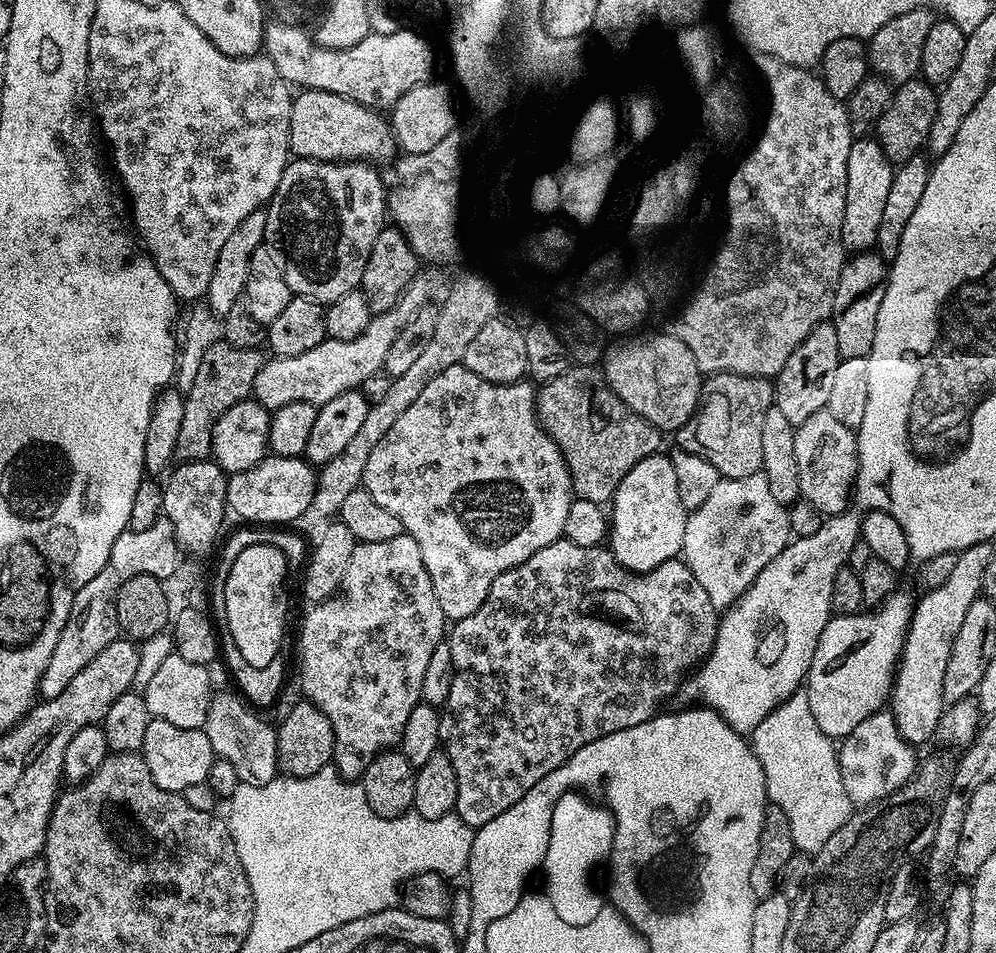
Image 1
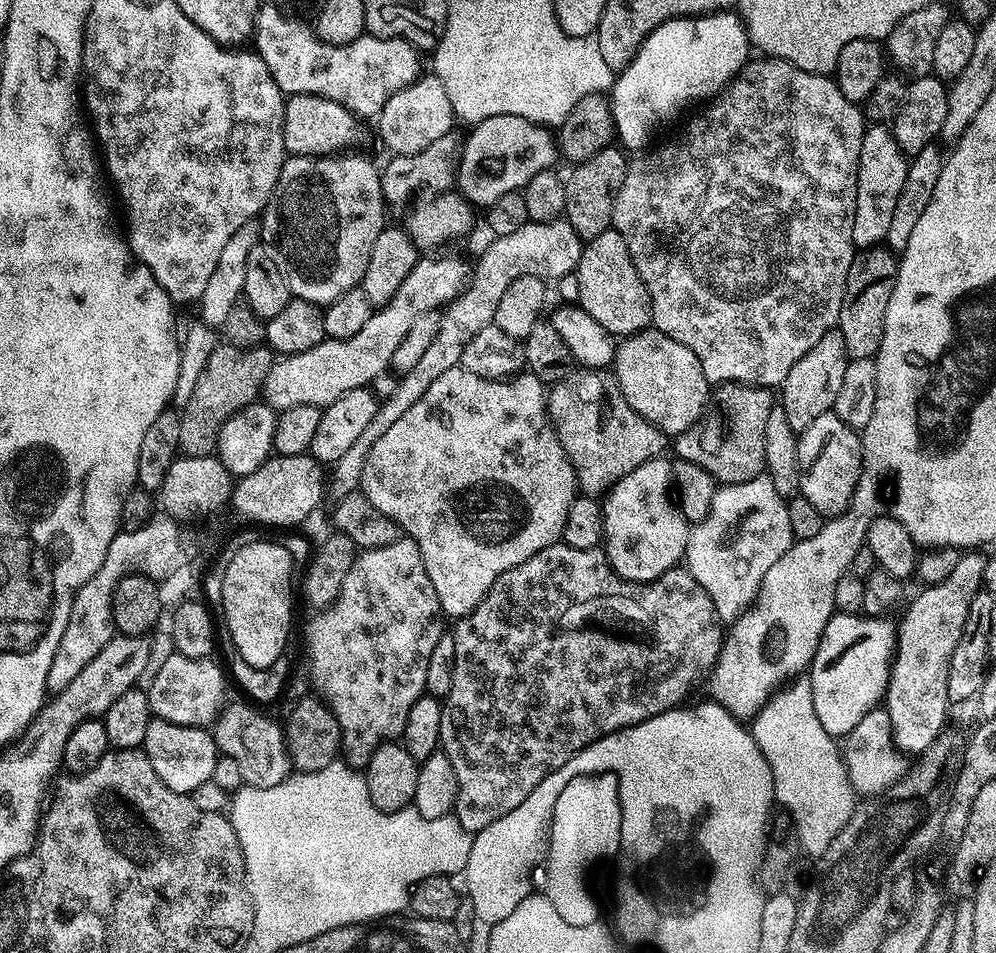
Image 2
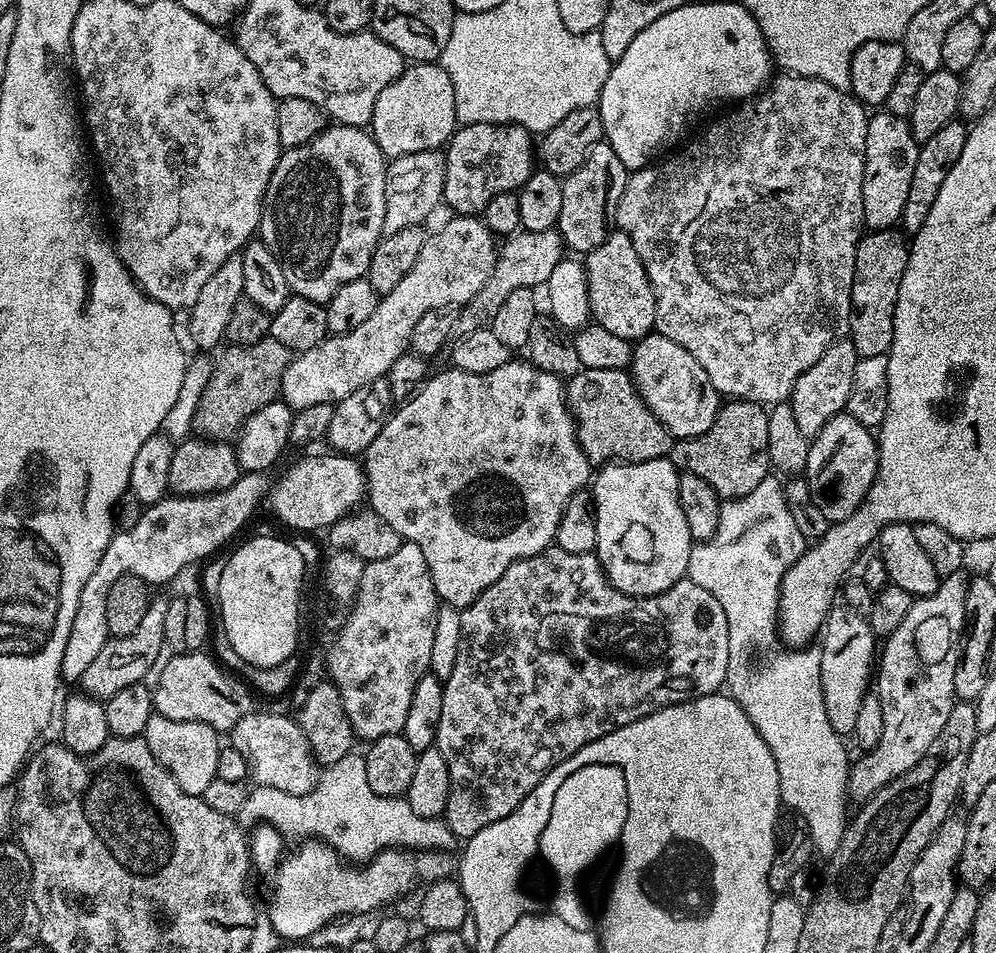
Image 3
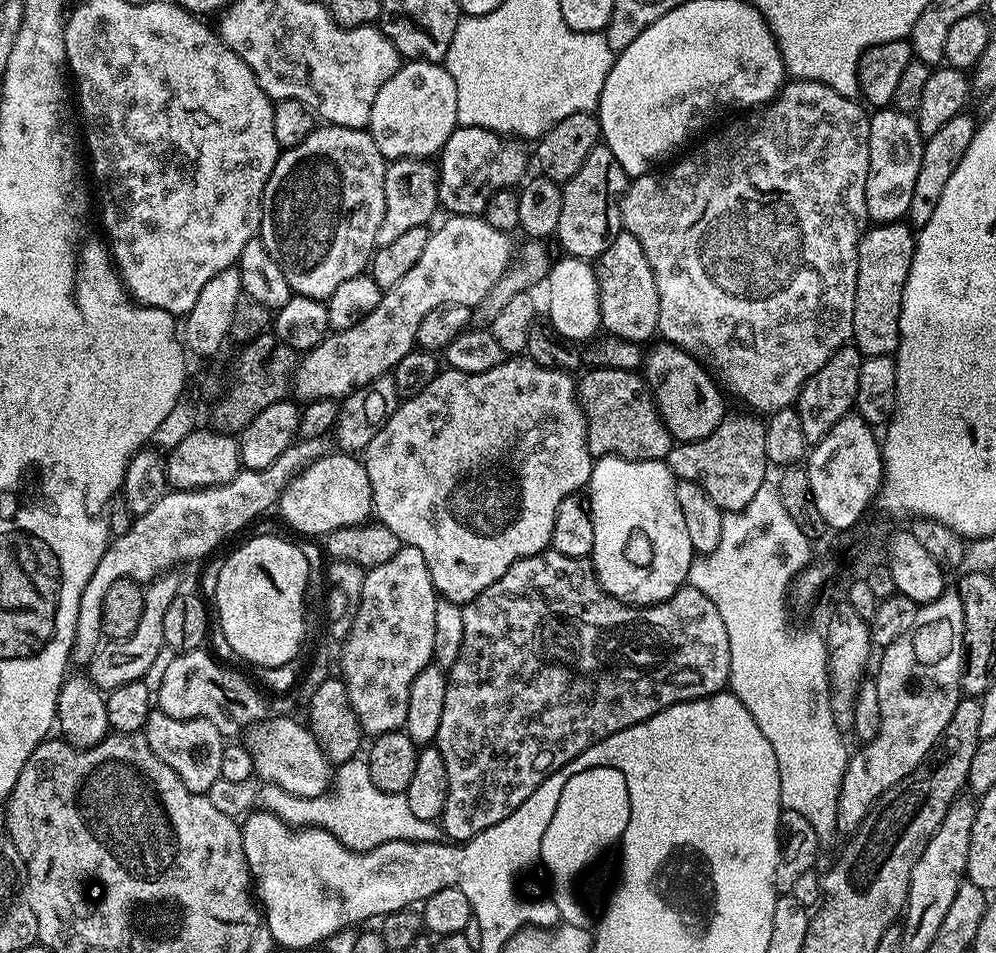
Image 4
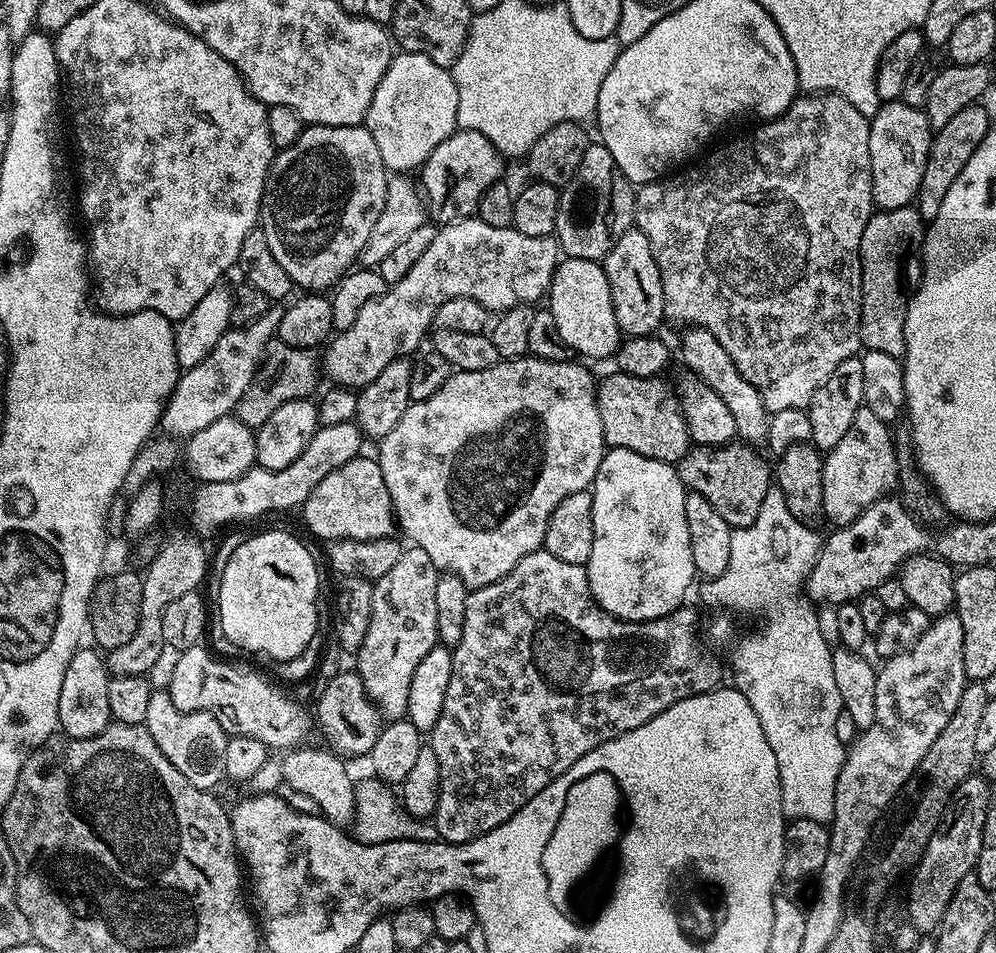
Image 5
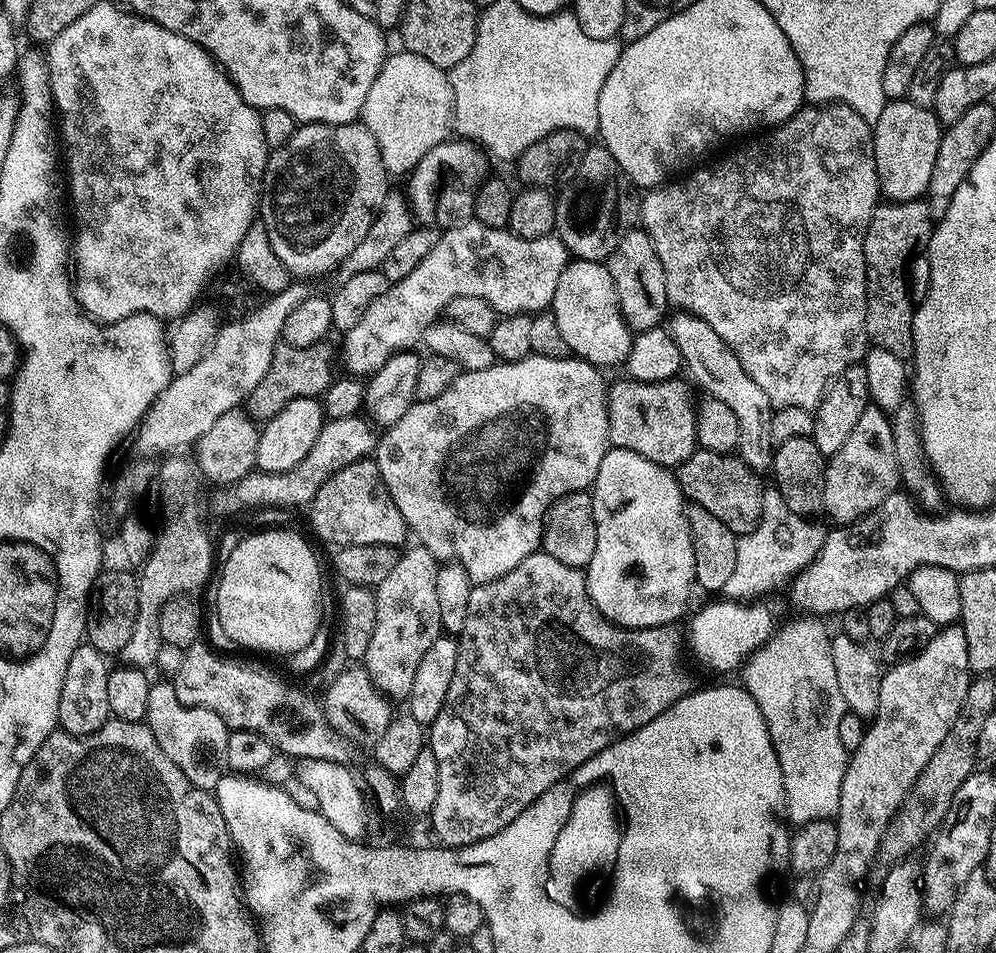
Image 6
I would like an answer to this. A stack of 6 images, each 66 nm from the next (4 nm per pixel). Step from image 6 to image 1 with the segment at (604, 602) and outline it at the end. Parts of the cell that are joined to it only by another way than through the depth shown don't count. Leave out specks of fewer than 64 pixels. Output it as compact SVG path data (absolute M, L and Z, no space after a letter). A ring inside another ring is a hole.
M671 455L642 458L622 478L610 501L610 551L628 572L650 572L683 553L687 521L686 509L678 498Z

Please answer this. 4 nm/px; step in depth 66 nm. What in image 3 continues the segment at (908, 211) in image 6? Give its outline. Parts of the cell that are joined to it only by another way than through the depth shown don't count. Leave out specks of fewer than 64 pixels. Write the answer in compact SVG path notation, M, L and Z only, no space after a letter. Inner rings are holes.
M877 228L861 235L854 258L852 313L848 323L848 336L857 357L882 355L892 346L898 290L902 274L906 274L909 247L905 233L900 230Z

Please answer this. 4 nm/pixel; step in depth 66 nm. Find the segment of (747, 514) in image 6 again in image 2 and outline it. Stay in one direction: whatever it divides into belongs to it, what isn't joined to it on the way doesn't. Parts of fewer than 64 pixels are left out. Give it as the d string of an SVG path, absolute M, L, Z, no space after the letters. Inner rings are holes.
M721 384L711 393L700 423L675 437L675 455L686 462L694 462L694 466L702 466L720 486L759 476L765 471L766 422L773 406L774 396L769 389L749 384Z

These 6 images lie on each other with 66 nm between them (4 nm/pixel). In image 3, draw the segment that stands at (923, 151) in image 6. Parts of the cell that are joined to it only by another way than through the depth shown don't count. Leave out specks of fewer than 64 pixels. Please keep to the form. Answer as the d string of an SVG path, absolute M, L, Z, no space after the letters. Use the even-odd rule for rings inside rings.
M880 110L868 117L866 130L866 162L862 174L862 214L869 229L895 229L902 218L902 206L910 191L910 178L918 163L920 144L914 138L907 119L893 112Z

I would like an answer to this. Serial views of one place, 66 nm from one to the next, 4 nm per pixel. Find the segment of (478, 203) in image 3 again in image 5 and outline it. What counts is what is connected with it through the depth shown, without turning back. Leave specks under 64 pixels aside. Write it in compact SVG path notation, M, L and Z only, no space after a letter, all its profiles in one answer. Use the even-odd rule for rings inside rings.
M468 129L453 132L450 138L435 147L434 153L420 168L429 215L440 224L475 215L482 194L503 177L503 163L503 157L484 135Z

